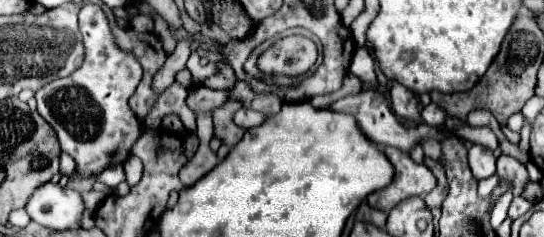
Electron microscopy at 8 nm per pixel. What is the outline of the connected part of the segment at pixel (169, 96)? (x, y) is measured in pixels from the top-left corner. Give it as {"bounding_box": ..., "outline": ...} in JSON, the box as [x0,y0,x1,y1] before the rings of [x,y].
{"bounding_box":[144,81,196,131],"outline":[[[174,81],[160,97],[158,101],[154,103],[154,107],[150,109],[150,113],[146,115],[144,119],[144,125],[146,127],[152,127],[152,129],[158,129],[160,125],[160,119],[164,117],[164,113],[176,113],[184,127],[188,131],[194,131],[196,129],[196,123],[194,123],[194,111],[186,105],[186,97],[188,97],[188,91],[178,83]]]}

